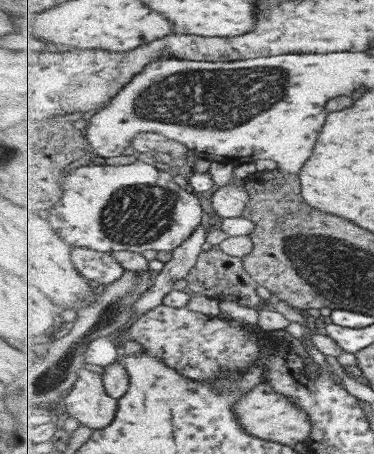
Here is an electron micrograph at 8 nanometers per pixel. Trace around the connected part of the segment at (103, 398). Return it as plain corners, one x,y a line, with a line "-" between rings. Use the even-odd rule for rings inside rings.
84,367
78,380
59,407
60,415
75,417
81,424
97,430
113,423
118,401
107,394
102,375

